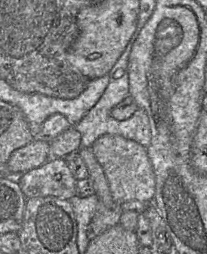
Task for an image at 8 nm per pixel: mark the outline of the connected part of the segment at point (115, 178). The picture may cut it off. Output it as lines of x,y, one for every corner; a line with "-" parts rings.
106,134
92,145
92,151
103,168
113,199
122,204
140,201
151,204
156,191
155,174
147,153
147,147
120,135

